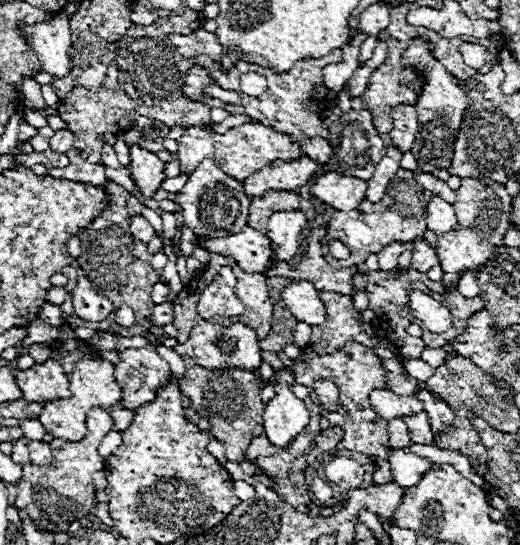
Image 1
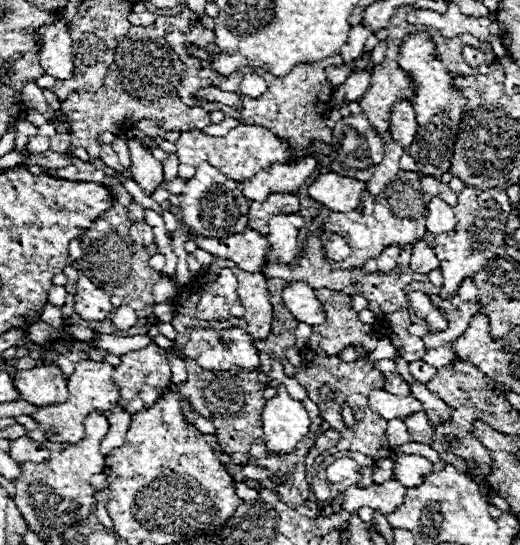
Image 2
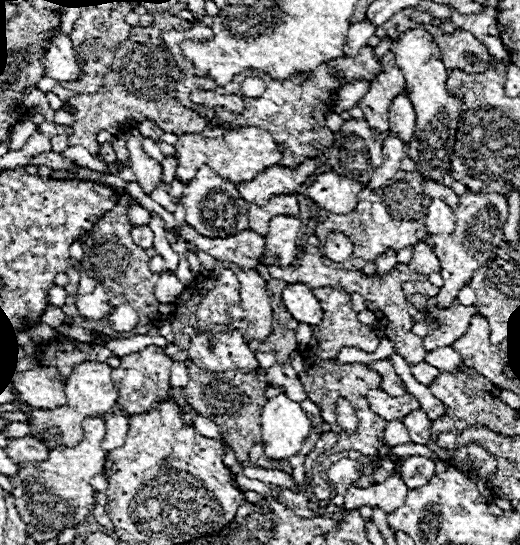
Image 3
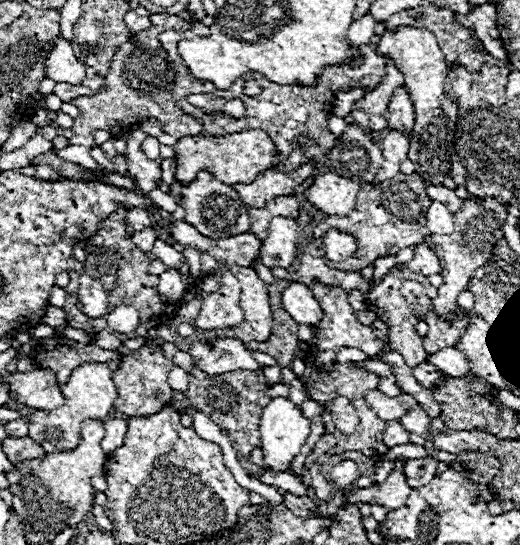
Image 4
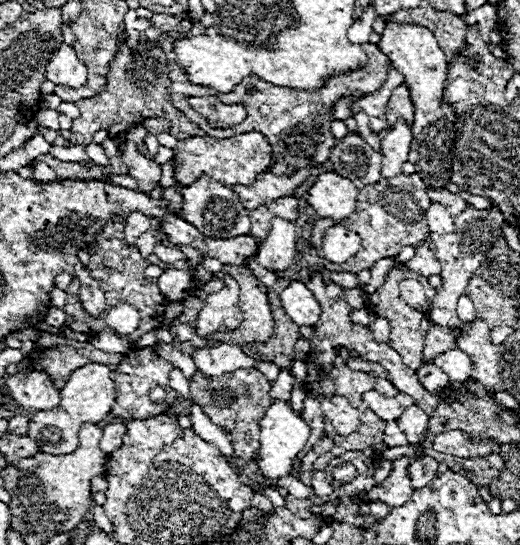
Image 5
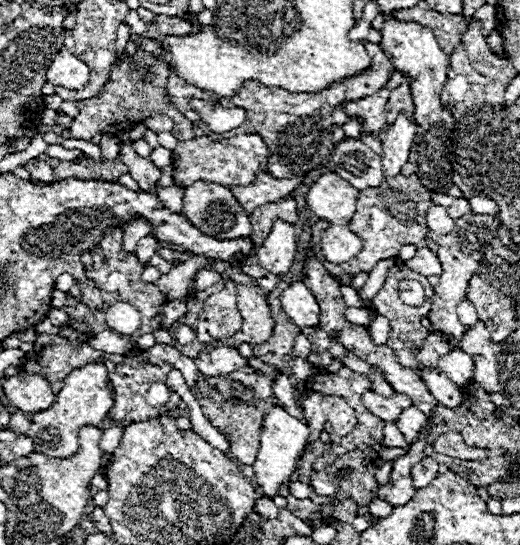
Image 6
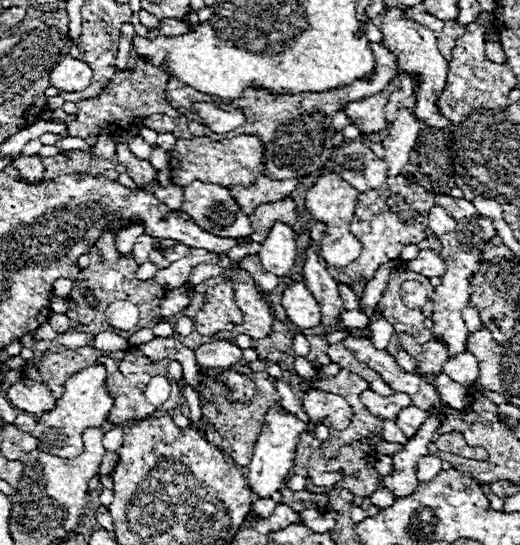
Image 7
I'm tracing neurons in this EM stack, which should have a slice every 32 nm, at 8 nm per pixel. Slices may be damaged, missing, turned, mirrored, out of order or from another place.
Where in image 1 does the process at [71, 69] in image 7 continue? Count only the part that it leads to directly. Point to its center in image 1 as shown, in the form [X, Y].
[52, 40]

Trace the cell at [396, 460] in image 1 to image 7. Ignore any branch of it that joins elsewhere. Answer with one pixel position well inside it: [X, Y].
[428, 467]

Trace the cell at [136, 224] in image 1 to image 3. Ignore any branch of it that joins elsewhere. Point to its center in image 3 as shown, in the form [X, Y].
[143, 237]

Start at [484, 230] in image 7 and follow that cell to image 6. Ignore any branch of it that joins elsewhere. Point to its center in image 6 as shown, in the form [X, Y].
[461, 252]

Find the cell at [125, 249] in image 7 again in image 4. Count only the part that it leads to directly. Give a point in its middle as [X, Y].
[137, 219]

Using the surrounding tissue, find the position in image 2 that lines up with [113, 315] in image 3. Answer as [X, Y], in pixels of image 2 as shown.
[113, 315]

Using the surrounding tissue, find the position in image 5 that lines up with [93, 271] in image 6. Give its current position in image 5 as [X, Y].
[93, 271]

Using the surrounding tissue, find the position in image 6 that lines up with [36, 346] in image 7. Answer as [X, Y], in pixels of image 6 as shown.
[34, 339]

